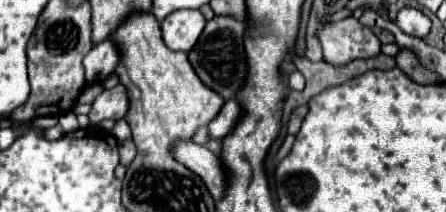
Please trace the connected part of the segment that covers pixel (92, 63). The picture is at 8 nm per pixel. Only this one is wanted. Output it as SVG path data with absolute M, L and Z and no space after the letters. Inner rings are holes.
M99 42L85 58L83 58L83 70L87 84L95 84L99 80L105 80L109 74L113 74L113 68L119 64L119 50L115 42Z

